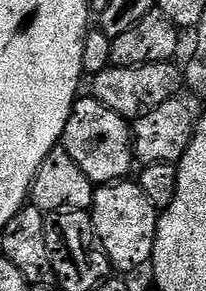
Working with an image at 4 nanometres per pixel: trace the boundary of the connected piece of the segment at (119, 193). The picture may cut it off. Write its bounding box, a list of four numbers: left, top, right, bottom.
[88,180,160,274]

